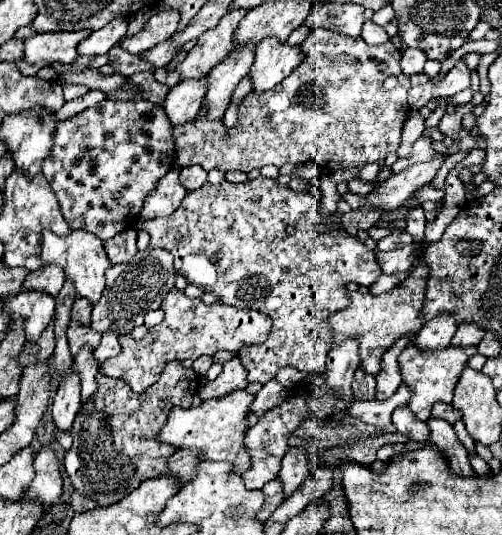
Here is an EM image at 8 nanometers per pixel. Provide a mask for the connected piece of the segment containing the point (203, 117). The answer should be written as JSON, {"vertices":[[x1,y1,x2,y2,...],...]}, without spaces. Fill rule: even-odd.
{"vertices":[[315,28,307,34,303,48,309,52,307,58,275,88,263,94,247,94,237,112,237,124,225,132,225,136,215,138,213,126,221,126,221,120,211,120,205,108,199,110,197,118,189,124,175,126,175,162,177,166,201,164,205,170,241,170,249,172,253,168,263,168,273,164,281,168,283,164,303,164,313,160,321,168,329,170,349,170,363,168,365,164,383,164,389,152,395,152,401,144,401,130,407,120,407,92,411,88,409,76,403,74,399,66,399,50,387,42,379,46,369,46,361,36,351,38,325,28],[395,78,395,88,385,88,385,80]]}

